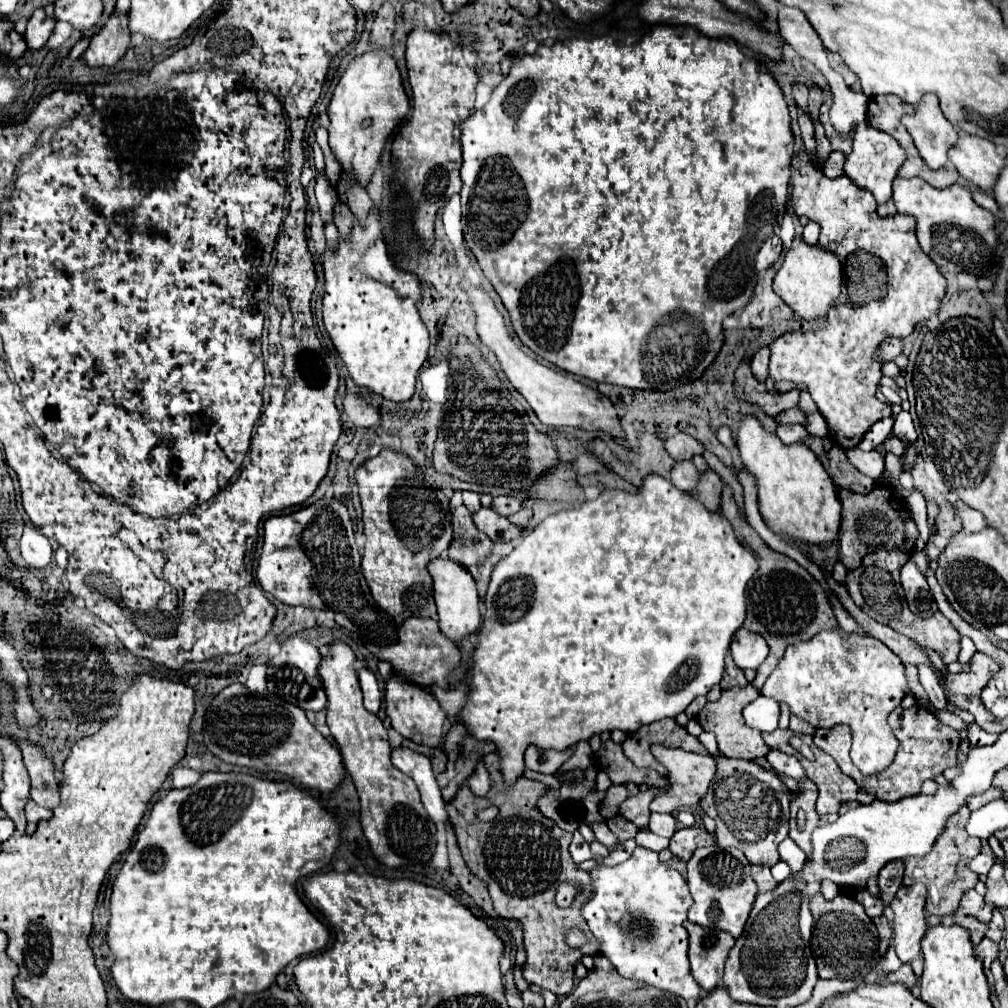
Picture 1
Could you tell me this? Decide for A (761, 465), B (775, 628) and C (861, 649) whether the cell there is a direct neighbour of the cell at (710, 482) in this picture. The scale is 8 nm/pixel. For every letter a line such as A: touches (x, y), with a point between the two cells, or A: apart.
A: apart
B: touches (720, 496)
C: apart

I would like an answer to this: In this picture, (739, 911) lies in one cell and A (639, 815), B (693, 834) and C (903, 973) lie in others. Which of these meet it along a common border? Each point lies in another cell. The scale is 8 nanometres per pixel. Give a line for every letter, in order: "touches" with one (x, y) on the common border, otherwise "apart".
A: apart
B: touches (699, 847)
C: apart

